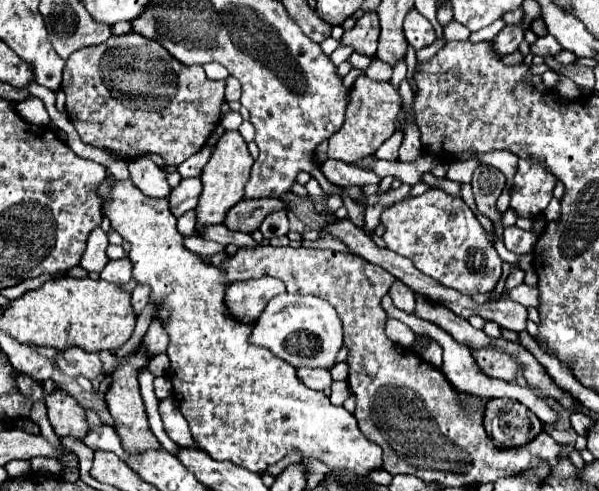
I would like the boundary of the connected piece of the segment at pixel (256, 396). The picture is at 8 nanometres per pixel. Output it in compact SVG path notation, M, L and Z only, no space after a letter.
M103 179L97 187L97 195L103 201L103 215L111 221L111 229L131 243L129 261L133 265L133 277L139 283L149 285L151 299L161 303L159 315L165 319L165 331L171 337L167 349L171 365L167 377L173 383L173 397L179 401L179 409L189 423L191 435L205 453L217 461L231 461L255 473L263 473L293 449L299 449L303 457L317 457L329 469L337 471L367 475L369 471L381 469L381 449L359 431L357 421L349 411L331 405L323 391L305 387L295 377L295 367L287 361L275 357L267 349L247 343L251 325L235 321L225 309L223 297L227 283L223 271L207 265L199 255L183 247L183 235L177 231L177 219L169 213L167 199L145 197L131 179L115 179L113 183Z

